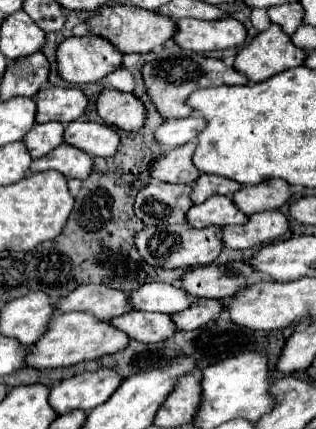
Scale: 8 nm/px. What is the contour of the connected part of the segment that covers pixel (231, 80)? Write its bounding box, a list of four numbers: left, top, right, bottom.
[143,52,247,120]

